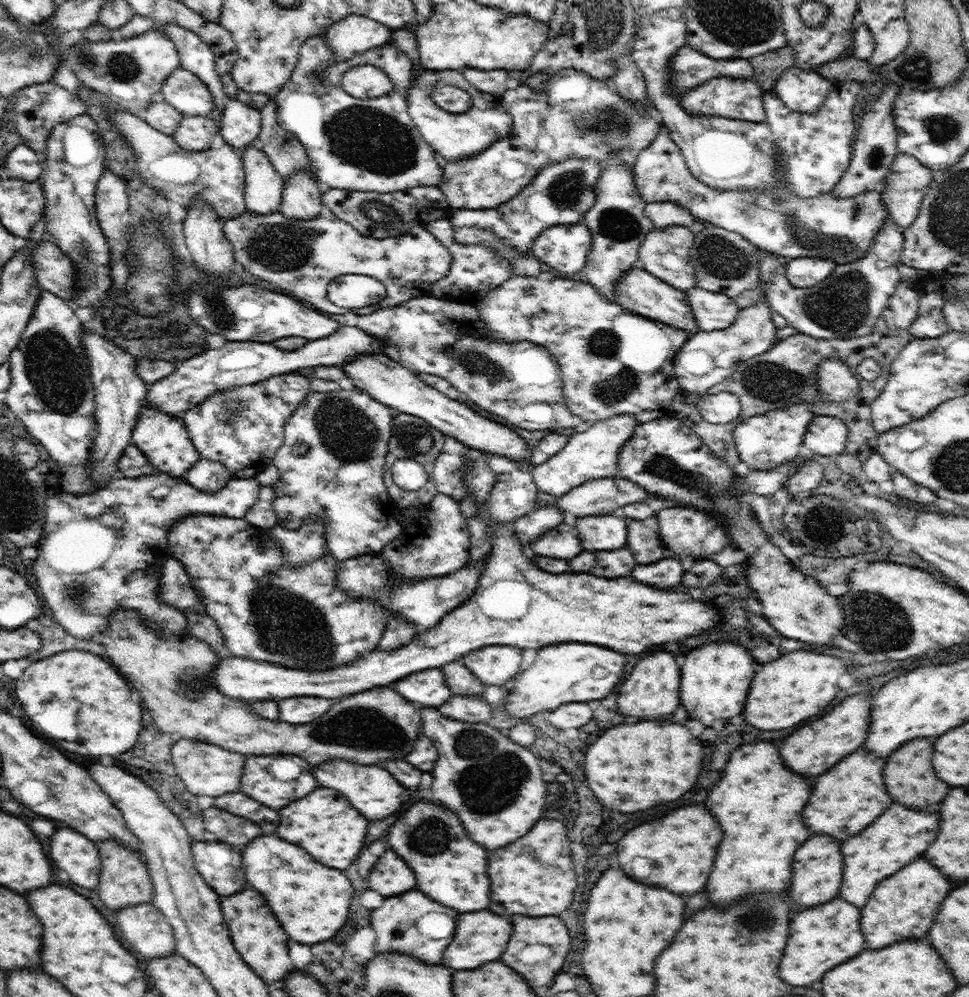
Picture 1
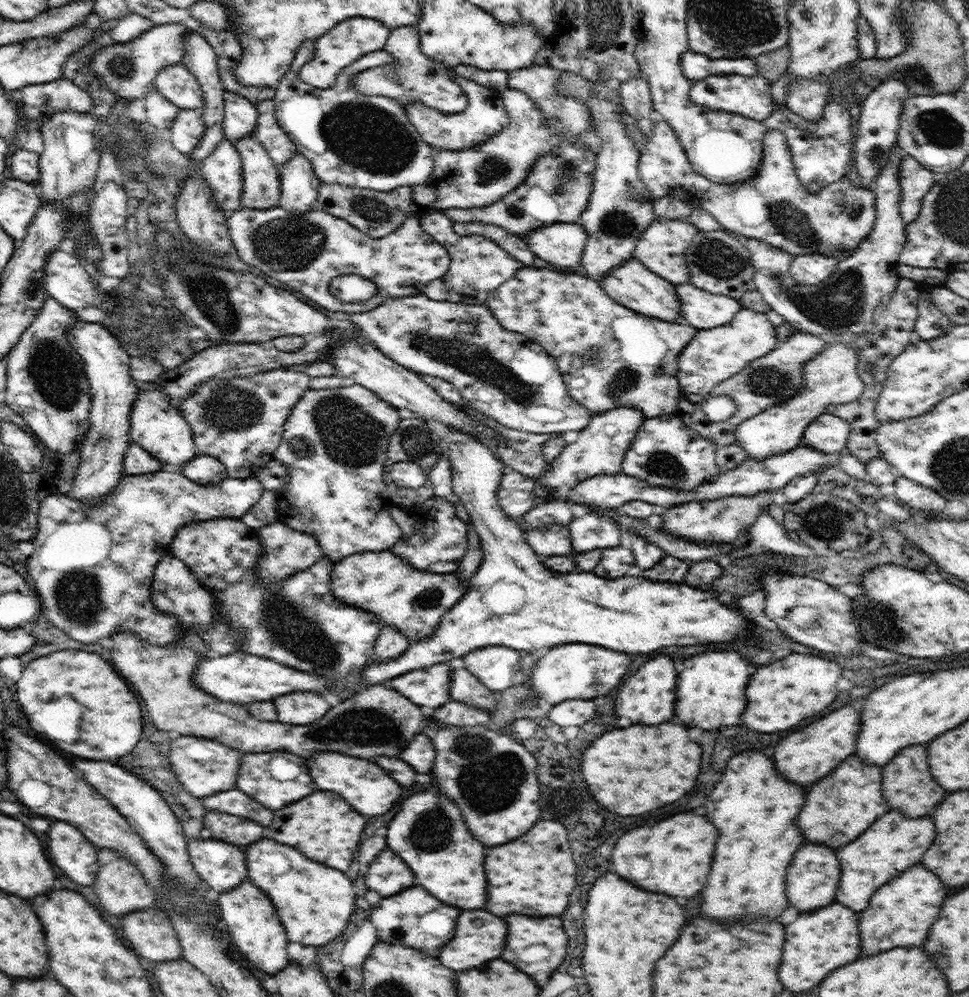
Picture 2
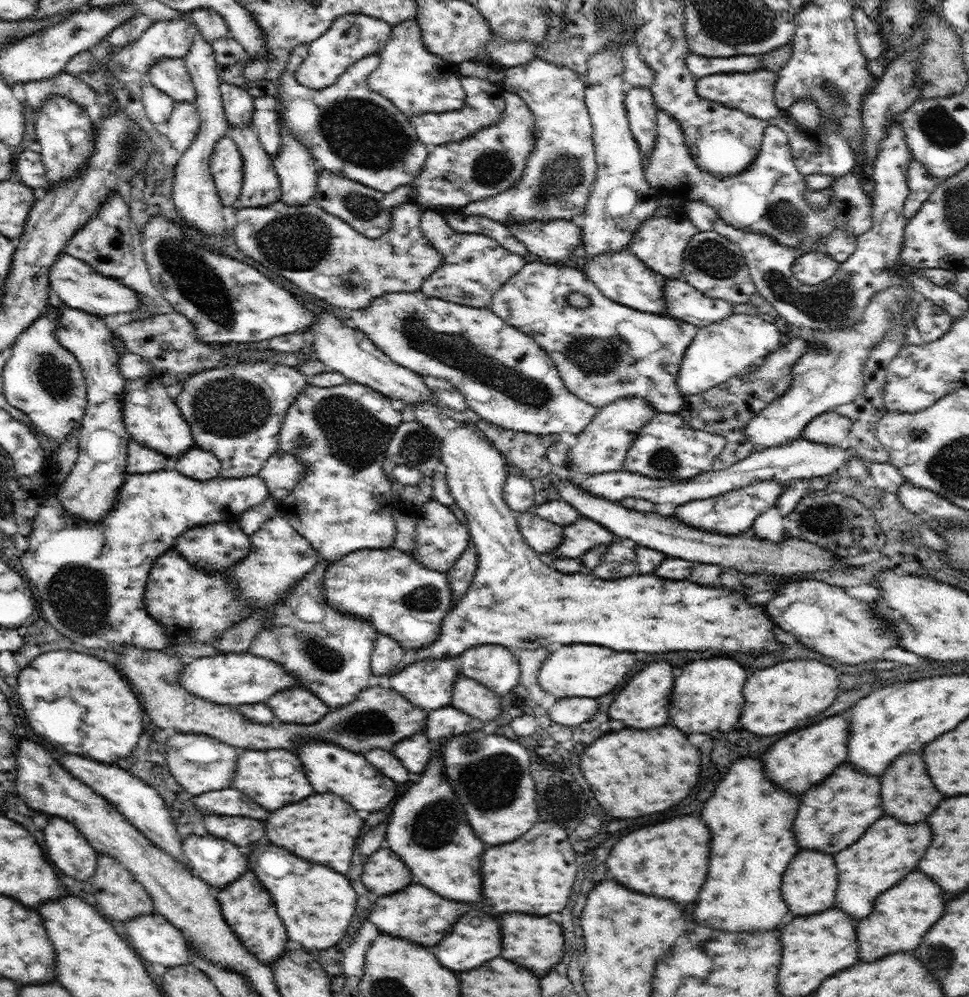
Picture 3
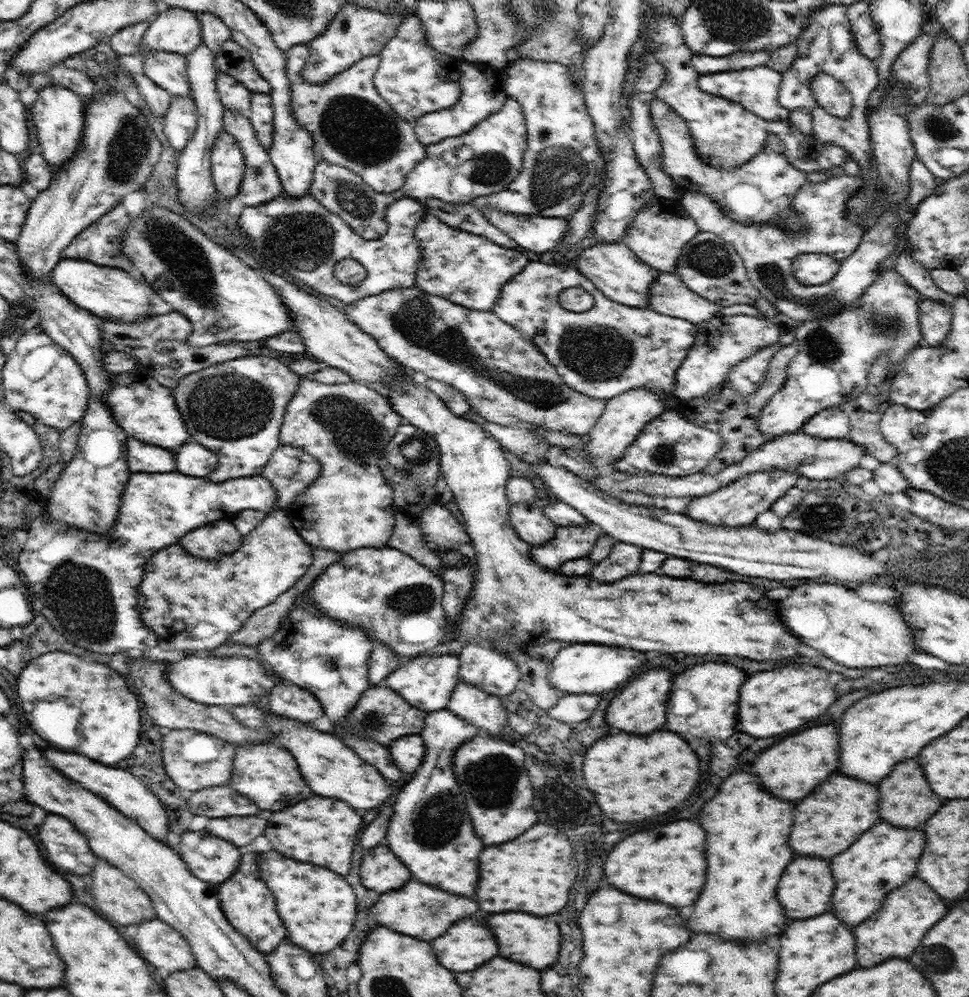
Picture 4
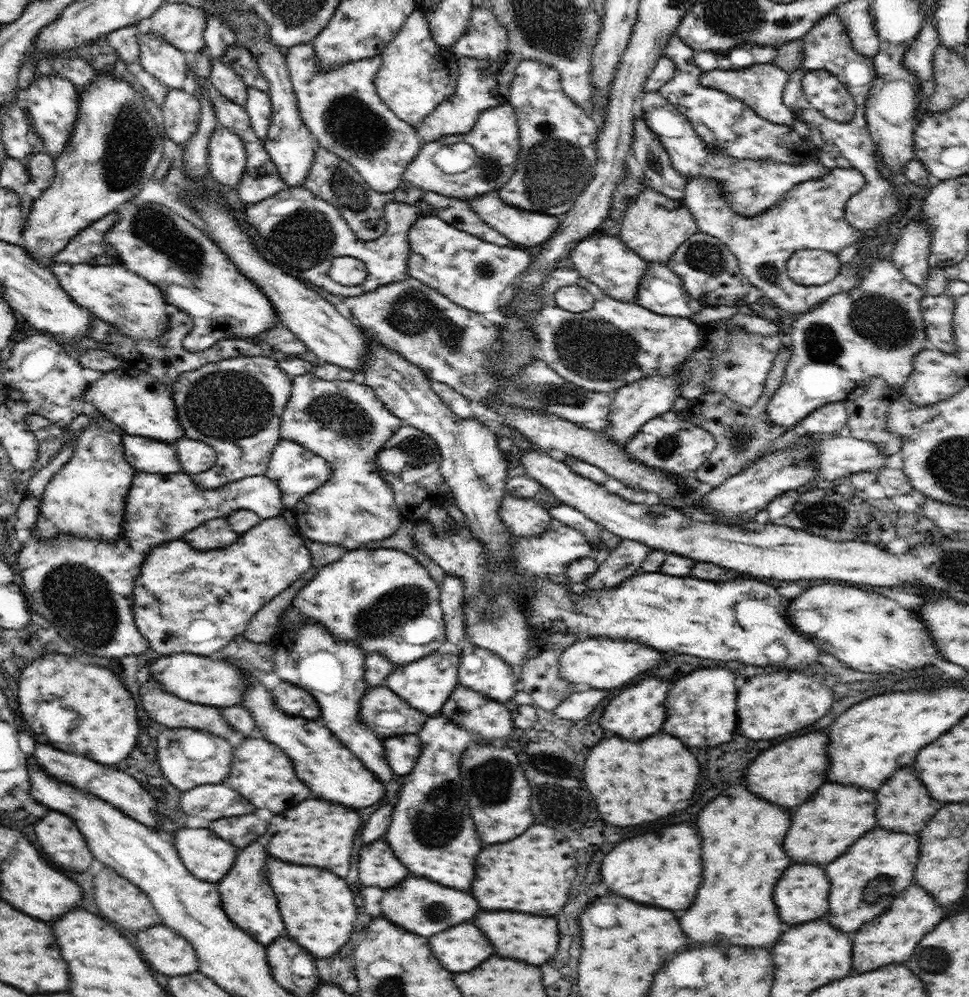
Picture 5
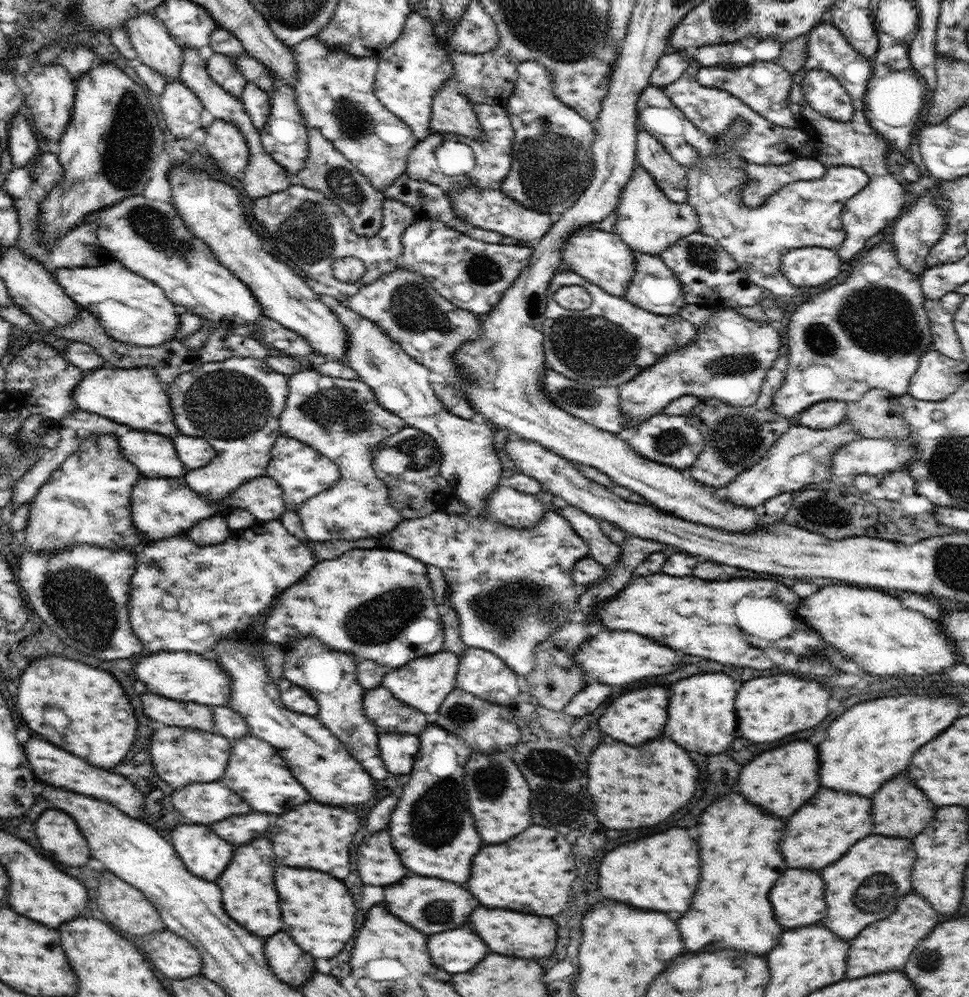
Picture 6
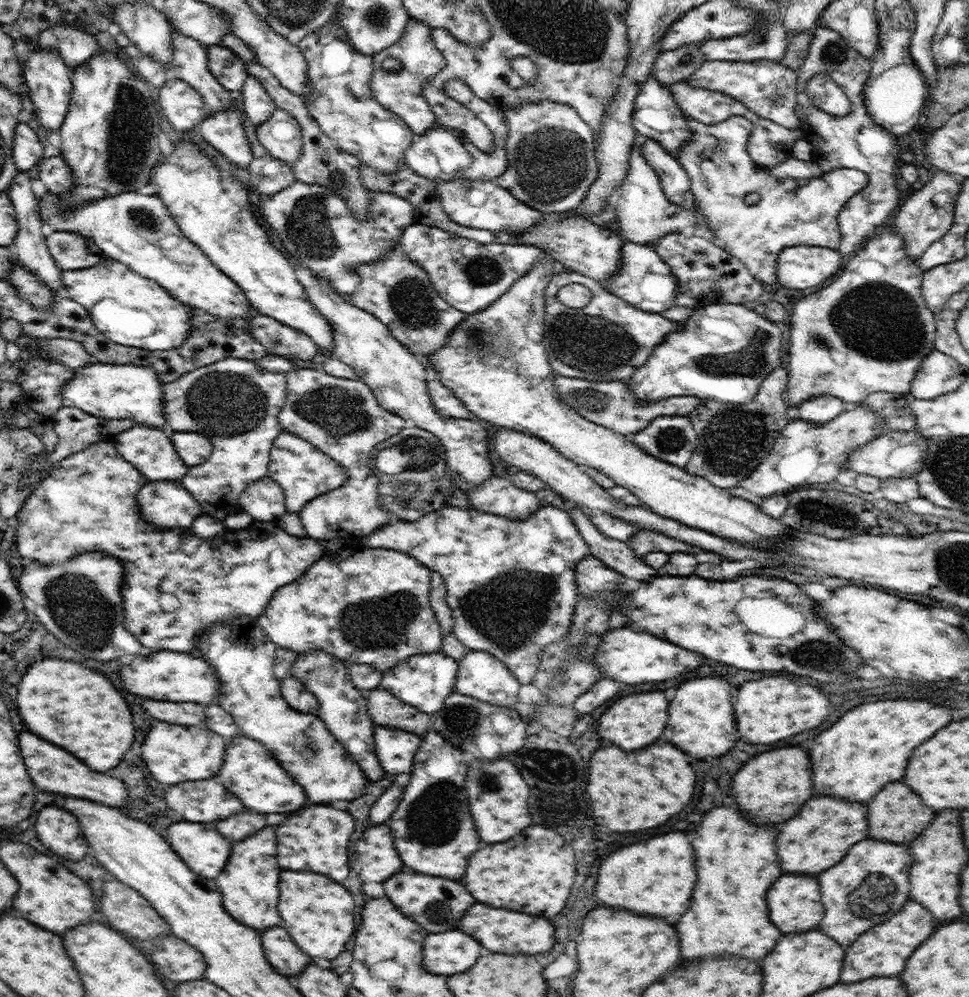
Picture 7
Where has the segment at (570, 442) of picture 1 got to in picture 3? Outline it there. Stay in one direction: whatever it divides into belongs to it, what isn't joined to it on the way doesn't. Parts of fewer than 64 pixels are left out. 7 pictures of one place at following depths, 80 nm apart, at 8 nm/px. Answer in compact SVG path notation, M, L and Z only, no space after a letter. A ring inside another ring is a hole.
M636 397L620 398L600 409L590 425L578 436L578 443L570 447L570 458L567 462L566 478L571 479L576 474L600 474L604 472L621 471L633 440L638 432L654 416L658 414L646 399Z

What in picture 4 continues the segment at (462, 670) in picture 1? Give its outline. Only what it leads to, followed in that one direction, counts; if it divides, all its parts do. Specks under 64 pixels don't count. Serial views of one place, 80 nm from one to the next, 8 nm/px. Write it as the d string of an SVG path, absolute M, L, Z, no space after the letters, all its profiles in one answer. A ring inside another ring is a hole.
M462 680L455 686L447 709L477 726L483 734L498 736L508 725L502 698Z

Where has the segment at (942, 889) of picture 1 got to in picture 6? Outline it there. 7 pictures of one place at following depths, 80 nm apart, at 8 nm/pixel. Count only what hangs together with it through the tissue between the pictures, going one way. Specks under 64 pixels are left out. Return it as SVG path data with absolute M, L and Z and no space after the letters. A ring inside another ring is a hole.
M908 892L898 902L898 908L894 912L896 914L866 926L866 930L862 930L852 940L846 978L862 978L866 974L878 974L878 972L886 972L886 970L904 970L904 964L908 962L914 946L922 938L926 938L934 930L936 924L940 924L942 920L948 918L948 916L942 916L936 910L932 910L932 906L926 902L926 898L922 898L916 892Z

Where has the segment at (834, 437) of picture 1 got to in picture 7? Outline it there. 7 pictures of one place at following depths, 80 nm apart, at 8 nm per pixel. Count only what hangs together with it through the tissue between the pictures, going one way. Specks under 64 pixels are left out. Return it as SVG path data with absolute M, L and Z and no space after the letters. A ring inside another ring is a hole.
M832 395L808 398L798 405L800 419L824 425L834 421L845 410L846 404Z

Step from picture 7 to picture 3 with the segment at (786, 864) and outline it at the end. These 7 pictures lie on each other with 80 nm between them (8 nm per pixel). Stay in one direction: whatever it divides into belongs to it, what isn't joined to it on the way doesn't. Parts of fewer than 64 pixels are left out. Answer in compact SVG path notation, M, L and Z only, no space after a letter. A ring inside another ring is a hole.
M846 762L838 766L838 770L834 770L834 774L822 782L822 786L812 786L806 790L794 822L794 832L800 848L816 848L834 854L854 844L866 832L866 828L882 816L884 810L880 800L880 778L862 774ZM826 786L832 790L830 796L824 796Z

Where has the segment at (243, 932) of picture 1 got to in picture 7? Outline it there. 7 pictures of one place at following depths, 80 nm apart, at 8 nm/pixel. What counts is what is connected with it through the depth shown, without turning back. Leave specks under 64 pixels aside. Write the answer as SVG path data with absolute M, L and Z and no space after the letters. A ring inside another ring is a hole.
M266 826L242 842L232 841L226 867L218 874L215 883L221 890L223 905L232 918L244 926L266 930L278 926L282 920L278 914L278 880L280 870L276 864L276 828Z

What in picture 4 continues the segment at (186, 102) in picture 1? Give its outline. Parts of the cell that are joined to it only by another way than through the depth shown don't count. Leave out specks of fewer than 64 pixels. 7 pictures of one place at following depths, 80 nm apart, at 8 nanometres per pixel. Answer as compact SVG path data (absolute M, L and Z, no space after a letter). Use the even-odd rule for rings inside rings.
M154 51L143 56L144 74L173 96L190 96L186 56Z

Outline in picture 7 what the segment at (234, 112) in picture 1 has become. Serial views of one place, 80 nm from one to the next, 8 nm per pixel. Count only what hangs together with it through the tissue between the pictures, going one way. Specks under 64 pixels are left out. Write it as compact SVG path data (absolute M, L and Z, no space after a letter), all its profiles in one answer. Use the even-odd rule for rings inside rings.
M218 44L207 46L207 65L214 78L226 90L240 93L245 80L249 77L246 63L226 47Z

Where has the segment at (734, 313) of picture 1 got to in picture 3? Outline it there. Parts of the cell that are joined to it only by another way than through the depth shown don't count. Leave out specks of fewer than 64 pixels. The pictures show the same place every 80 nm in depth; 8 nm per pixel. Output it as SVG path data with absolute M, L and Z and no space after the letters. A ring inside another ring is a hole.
M683 278L665 279L668 316L697 327L708 326L733 314L733 304L724 299L707 297Z

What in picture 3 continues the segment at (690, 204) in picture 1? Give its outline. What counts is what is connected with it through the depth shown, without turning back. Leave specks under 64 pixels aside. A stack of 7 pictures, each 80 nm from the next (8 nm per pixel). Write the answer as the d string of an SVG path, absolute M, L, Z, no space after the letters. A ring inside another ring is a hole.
M659 110L657 112L657 137L644 165L646 180L652 188L661 194L673 194L682 199L684 203L692 203L697 200L706 202L726 224L746 232L769 234L784 246L797 248L798 257L815 250L815 244L819 240L827 238L833 230L845 230L859 237L861 234L867 233L873 226L873 199L862 190L860 178L854 170L851 170L845 176L837 177L832 182L833 192L830 192L832 198L830 198L830 204L825 209L815 209L807 203L804 192L808 188L807 183L804 176L796 168L787 134L779 126L770 125L765 128L761 149L748 169L742 174L718 178L706 172L705 169L700 168L694 162L691 152L686 146L683 130L678 121L663 110Z

